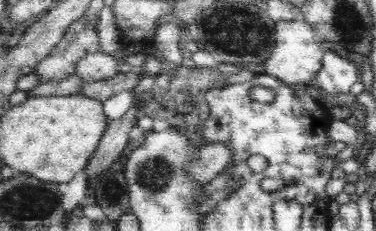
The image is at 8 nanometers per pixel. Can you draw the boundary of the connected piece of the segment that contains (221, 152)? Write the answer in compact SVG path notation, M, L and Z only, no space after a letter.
M211 142L200 147L196 158L190 160L188 173L192 175L192 181L201 185L208 183L232 162L232 149L228 143Z

